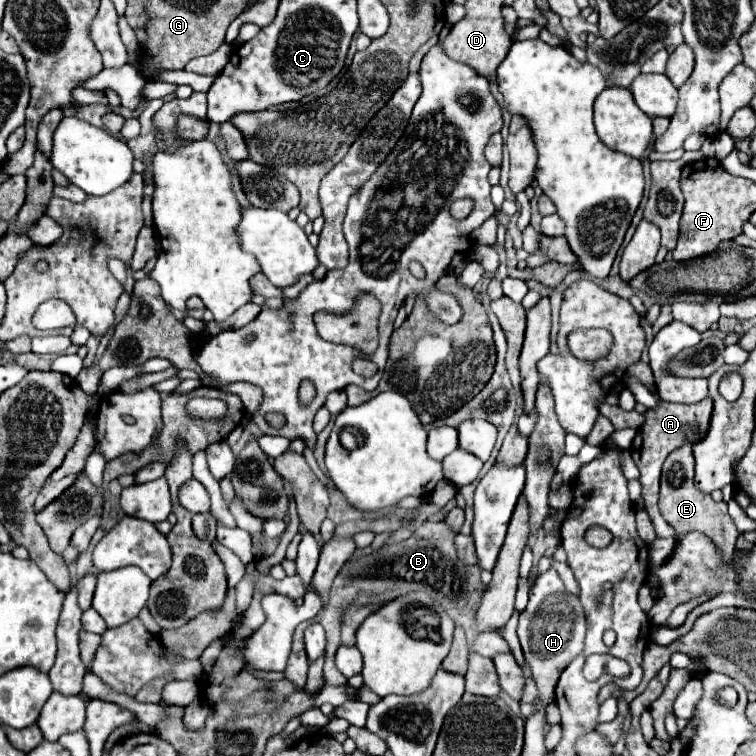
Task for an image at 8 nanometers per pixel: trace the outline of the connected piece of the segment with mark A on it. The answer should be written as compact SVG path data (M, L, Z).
M707 396L705 400L697 402L697 404L671 404L671 402L659 402L659 406L655 410L647 412L647 420L645 424L637 430L637 436L633 440L633 454L639 456L637 468L641 472L639 482L643 484L643 500L645 500L645 510L655 526L655 532L659 538L671 538L675 536L673 528L669 528L669 524L665 524L663 516L659 514L657 508L657 500L659 500L659 476L661 476L661 466L667 458L669 452L673 452L675 448L679 448L683 442L697 442L705 436L707 428L709 428L709 418L711 418L711 408L713 402Z

